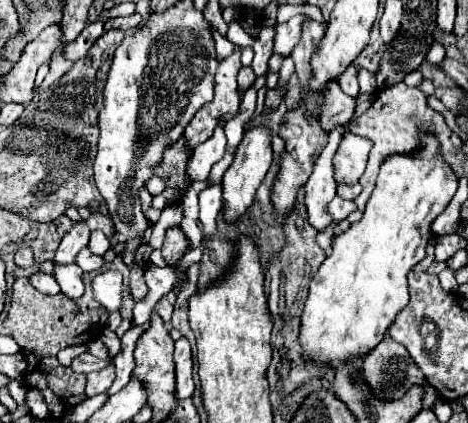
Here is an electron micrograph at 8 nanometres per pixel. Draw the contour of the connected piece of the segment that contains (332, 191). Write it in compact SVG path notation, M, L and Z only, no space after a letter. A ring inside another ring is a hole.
M338 125L330 131L328 143L322 149L322 153L318 155L318 159L314 161L312 175L306 183L308 217L310 217L310 223L318 231L324 231L332 223L330 215L326 215L326 203L330 203L336 197L336 181L334 181L332 159L334 159L334 153L336 153L346 131L348 131L346 125Z

